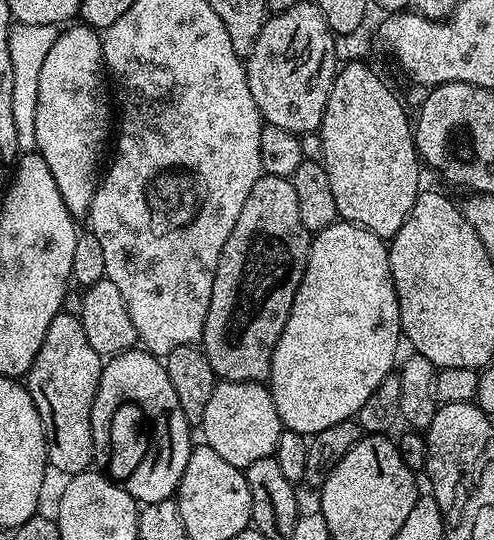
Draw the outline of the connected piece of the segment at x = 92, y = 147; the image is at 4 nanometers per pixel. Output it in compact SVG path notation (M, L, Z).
M77 22L69 27L58 31L57 37L55 38L55 46L51 46L46 60L43 61L43 71L39 74L39 106L35 110L35 142L37 143L36 151L40 152L43 162L47 162L47 167L51 169L51 174L55 178L55 186L59 186L59 194L63 194L63 202L67 206L67 210L75 218L85 218L88 217L89 207L95 198L99 177L103 172L101 159L105 156L105 143L108 140L110 143L111 140L111 128L109 132L109 96L111 100L111 92L110 89L109 92L105 89L105 80L107 84L107 69L105 67L105 55L101 49L102 37L99 35L98 29L91 28L84 22Z

